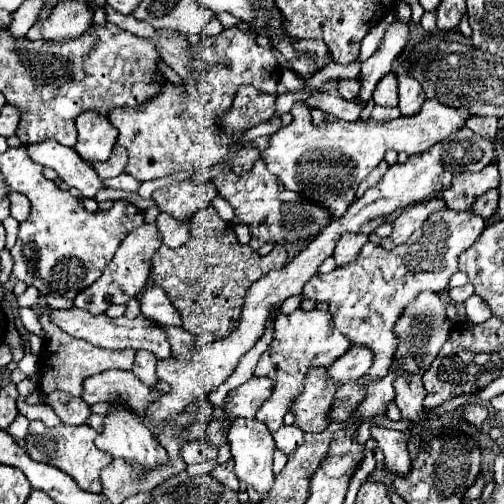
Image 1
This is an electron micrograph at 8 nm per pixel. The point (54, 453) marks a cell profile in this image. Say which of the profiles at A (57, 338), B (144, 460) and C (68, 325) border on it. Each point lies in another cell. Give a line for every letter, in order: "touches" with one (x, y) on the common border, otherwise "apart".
A: apart
B: touches (101, 450)
C: apart

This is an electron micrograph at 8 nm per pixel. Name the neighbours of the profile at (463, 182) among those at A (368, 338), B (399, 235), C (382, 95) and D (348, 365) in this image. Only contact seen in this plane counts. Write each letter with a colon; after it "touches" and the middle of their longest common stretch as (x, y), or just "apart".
A: touches (458, 210)
B: touches (444, 201)
C: apart
D: apart

